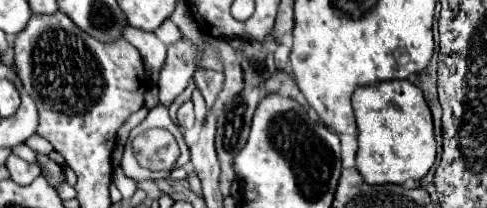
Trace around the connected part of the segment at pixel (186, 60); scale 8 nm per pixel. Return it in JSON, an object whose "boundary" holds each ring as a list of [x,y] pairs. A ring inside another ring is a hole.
{"boundary":[[[179,40],[167,48],[167,60],[159,74],[159,102],[171,106],[173,100],[187,88],[195,72],[195,46],[189,40]]]}

